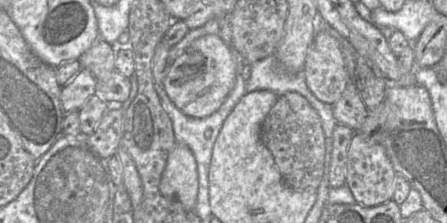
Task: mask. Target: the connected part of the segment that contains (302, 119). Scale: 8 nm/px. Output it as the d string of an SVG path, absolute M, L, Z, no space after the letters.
M297 92L279 96L261 125L261 139L289 187L296 190L318 187L324 173L325 136L317 112L305 97Z

